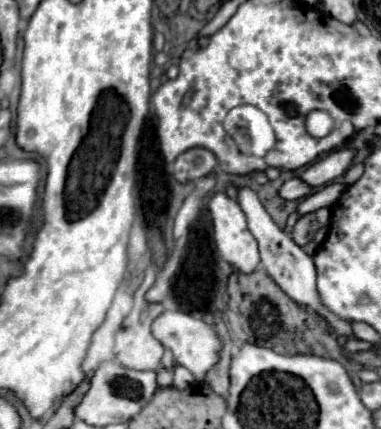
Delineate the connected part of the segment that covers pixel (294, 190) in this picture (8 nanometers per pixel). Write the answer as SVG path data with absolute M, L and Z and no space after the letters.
M292 178L292 180L286 180L282 186L280 186L280 192L278 192L284 200L298 200L298 198L304 198L310 194L310 186L300 182L300 178Z

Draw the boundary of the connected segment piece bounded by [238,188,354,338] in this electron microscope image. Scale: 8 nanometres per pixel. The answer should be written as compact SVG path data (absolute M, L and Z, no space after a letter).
M242 188L238 192L238 204L240 208L244 210L246 218L248 218L248 228L250 232L254 234L254 238L258 240L258 246L260 246L260 262L262 262L262 268L266 270L266 274L292 298L296 300L298 304L302 306L308 306L312 308L316 314L320 314L332 328L336 334L340 336L346 336L346 338L354 338L354 332L352 332L352 326L338 318L336 314L332 314L320 300L318 296L318 290L316 290L316 268L314 268L314 262L312 262L312 256L308 256L294 240L292 236L288 236L284 230L280 230L272 218L268 216L268 212L264 210L264 206L260 204L256 192L252 192L250 188Z

